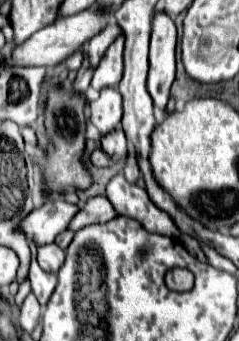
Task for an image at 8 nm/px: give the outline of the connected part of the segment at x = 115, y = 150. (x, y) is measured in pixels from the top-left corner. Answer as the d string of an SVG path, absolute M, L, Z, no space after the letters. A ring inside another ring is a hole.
M116 128L108 134L104 134L100 138L100 144L102 144L102 150L110 154L112 160L118 160L118 158L126 158L128 150L126 150L126 136L124 136L124 130L122 128Z

